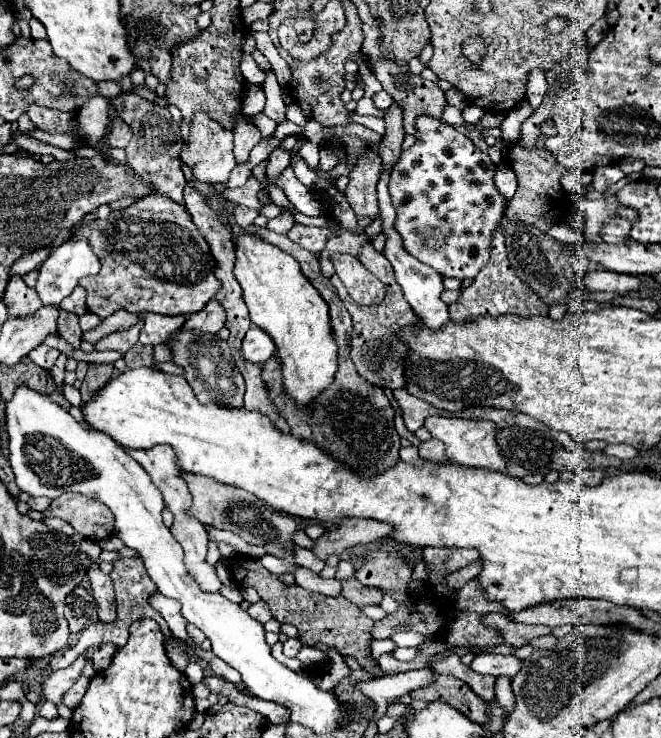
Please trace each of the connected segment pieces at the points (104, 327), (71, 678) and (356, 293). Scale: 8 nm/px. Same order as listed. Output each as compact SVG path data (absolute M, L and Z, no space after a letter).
M117 310L117 312L111 314L109 318L101 320L101 324L99 324L97 328L93 328L93 330L89 330L89 332L83 332L81 340L95 344L95 342L99 342L99 338L103 338L103 336L107 336L107 334L113 334L113 332L117 332L117 330L127 330L127 328L131 328L131 326L137 322L139 316L141 316L141 314L129 314L127 310Z
M83 654L83 656L79 656L69 668L49 674L49 676L45 678L45 682L43 682L43 696L45 696L45 700L57 704L57 706L59 706L59 714L61 714L61 718L65 718L65 720L71 718L73 710L63 704L63 694L75 684L75 680L79 678L85 662L87 662L87 656Z
M333 254L333 266L341 282L345 284L349 296L365 306L373 306L383 302L385 286L379 282L355 256L349 254Z

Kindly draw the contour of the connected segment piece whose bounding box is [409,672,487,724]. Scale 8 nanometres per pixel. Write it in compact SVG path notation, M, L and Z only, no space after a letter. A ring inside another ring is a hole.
M435 672L435 682L431 686L425 686L423 690L415 690L415 694L409 694L413 700L425 700L425 702L447 702L449 706L455 706L461 714L467 714L473 722L485 722L487 720L487 702L481 700L471 688L453 676L443 676Z

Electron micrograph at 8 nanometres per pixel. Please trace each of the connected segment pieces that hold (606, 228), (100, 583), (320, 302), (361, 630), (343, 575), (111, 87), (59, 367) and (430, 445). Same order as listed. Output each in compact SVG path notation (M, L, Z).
M615 217L601 228L601 237L609 244L623 244L629 238L631 223L623 218Z
M99 566L89 568L89 580L91 580L91 592L97 602L97 616L101 622L115 622L115 594L113 594L113 582L109 574L103 574Z
M255 234L235 236L235 256L233 274L243 288L251 322L275 340L277 356L283 362L285 392L297 406L305 406L333 382L337 370L337 346L329 324L329 306L291 254L263 242Z
M233 554L233 556L223 556L219 562L231 572L233 580L237 582L239 588L255 588L261 596L263 602L269 604L273 618L281 624L293 624L299 630L299 640L307 646L323 642L331 648L335 648L343 656L353 656L359 666L373 676L385 676L385 672L379 668L379 664L371 656L371 628L373 620L367 618L355 604L351 604L347 598L337 596L337 598L327 598L317 592L309 592L297 584L287 586L285 582L279 580L277 574L271 574L257 558L249 558L243 554Z
M342 560L338 564L338 570L336 572L337 580L347 580L355 576L355 569L350 561Z
M101 82L97 86L99 86L99 94L105 96L105 98L115 98L115 96L119 96L123 92L119 82Z
M59 356L59 358L56 360L55 364L50 370L50 373L54 379L54 382L57 386L61 386L64 384L64 377L65 377L65 363L67 361L68 357L65 356Z
M431 438L431 440L419 444L419 456L427 458L431 462L441 462L441 460L445 460L445 446L443 446L443 442Z

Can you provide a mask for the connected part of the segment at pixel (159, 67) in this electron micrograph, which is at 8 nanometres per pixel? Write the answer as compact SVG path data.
M155 48L155 50L151 50L149 64L151 64L151 72L159 78L159 82L165 84L171 74L171 54L163 48Z

